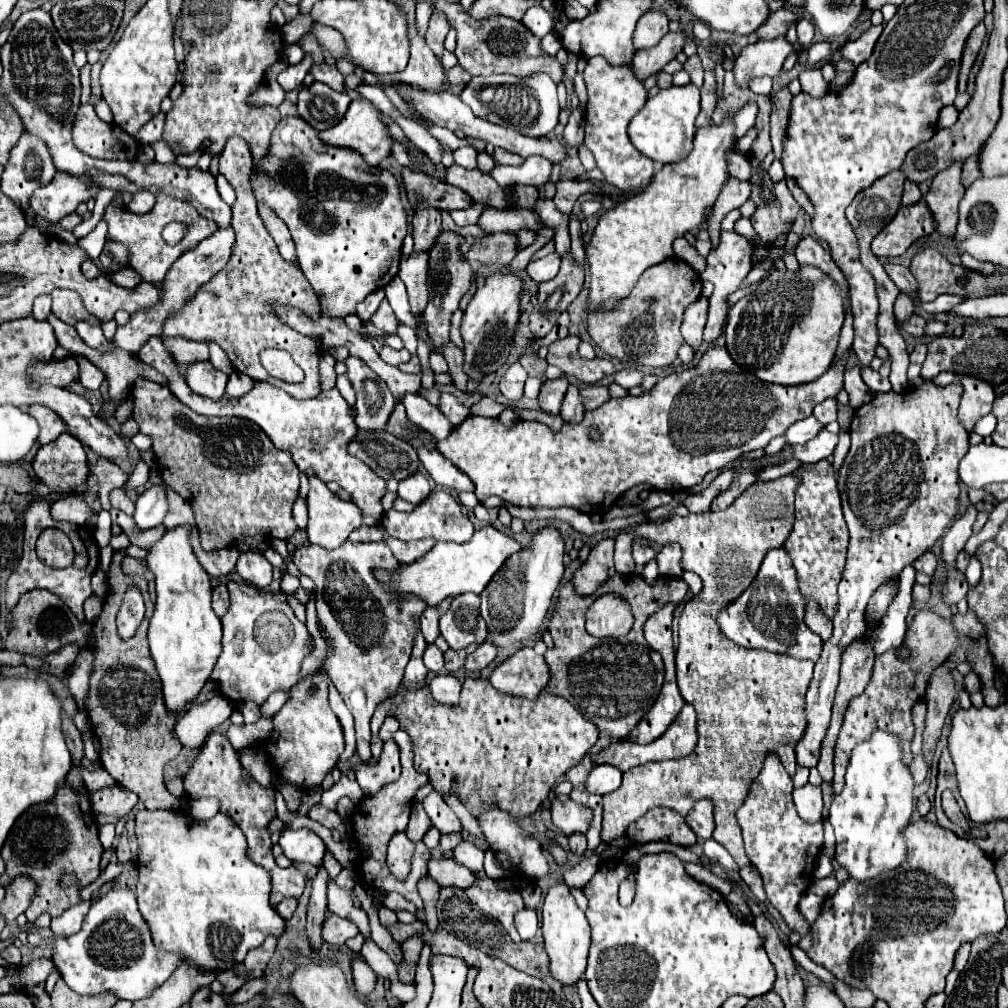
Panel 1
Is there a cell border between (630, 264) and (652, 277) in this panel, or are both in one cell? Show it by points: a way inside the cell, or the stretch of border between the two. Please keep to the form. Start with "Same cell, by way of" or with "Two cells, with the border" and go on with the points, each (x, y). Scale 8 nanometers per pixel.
Two cells, with the border (591, 310), (600, 309), (601, 306), (611, 309), (616, 301), (626, 298), (631, 293), (641, 274), (647, 268), (674, 257)

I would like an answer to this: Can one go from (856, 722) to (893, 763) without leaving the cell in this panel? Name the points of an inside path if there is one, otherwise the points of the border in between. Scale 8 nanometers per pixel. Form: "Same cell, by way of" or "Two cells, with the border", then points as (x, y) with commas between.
Two cells, with the border (846, 770), (853, 748), (860, 744), (860, 741), (869, 738), (872, 731), (876, 730), (876, 727), (894, 731), (895, 734), (901, 736), (906, 745)

